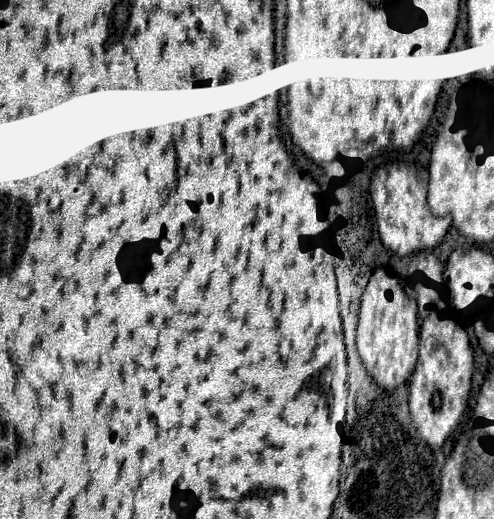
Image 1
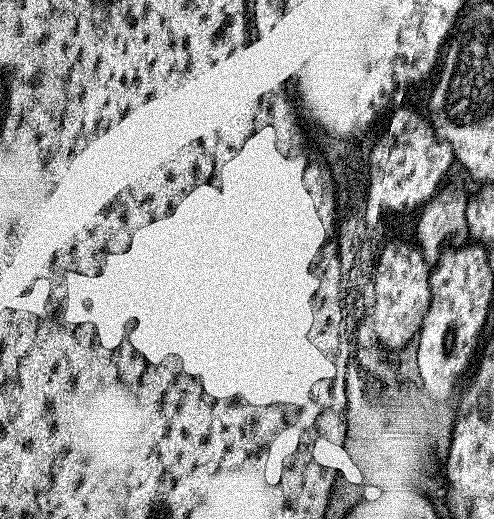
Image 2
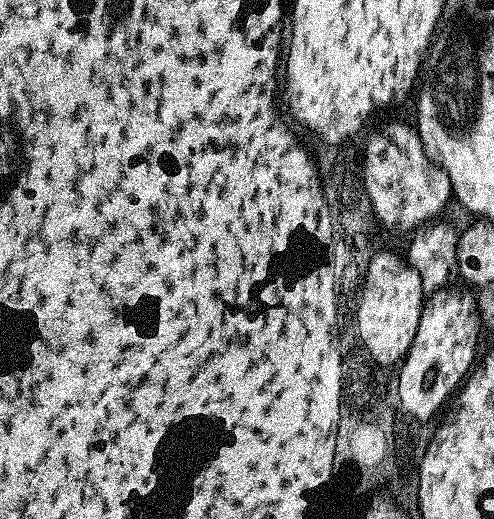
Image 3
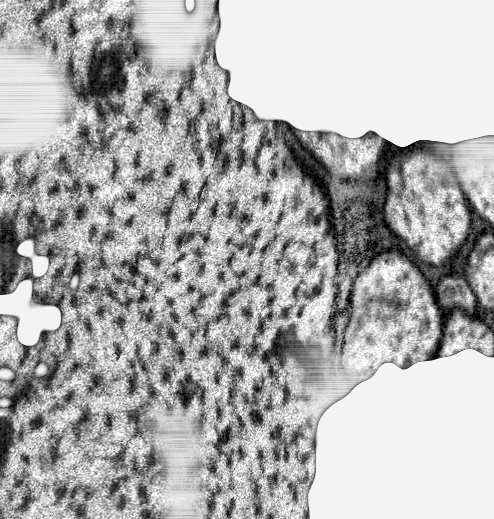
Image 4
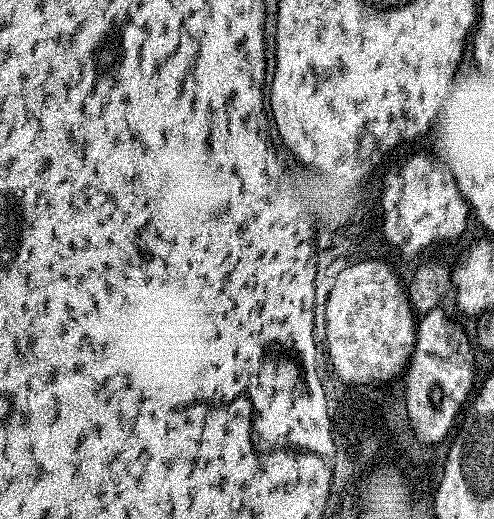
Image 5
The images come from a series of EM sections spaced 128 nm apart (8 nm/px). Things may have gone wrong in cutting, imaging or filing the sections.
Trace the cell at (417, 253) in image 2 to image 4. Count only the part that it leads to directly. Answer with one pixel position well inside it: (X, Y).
(395, 329)

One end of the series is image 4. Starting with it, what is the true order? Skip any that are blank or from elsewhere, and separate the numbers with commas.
4, 5, 1, 3, 2

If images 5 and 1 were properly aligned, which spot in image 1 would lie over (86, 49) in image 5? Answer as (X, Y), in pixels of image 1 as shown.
(96, 18)

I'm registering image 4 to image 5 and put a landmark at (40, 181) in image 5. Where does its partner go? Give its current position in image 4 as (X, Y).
(35, 187)

